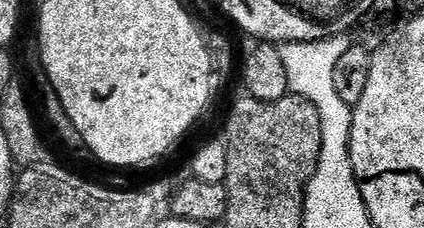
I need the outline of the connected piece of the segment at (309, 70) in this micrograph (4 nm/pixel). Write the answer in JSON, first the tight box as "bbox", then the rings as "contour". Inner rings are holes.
{"bbox":[280,34,364,206],"contour":[[[339,34],[337,38],[317,42],[285,42],[280,46],[282,64],[286,64],[288,89],[295,97],[310,100],[310,104],[318,108],[322,136],[325,140],[314,176],[308,182],[304,202],[316,202],[316,198],[320,198],[320,202],[344,202],[344,206],[348,206],[348,202],[364,202],[359,184],[356,183],[354,168],[350,164],[347,147],[353,107],[346,105],[342,96],[338,96],[334,89],[334,67],[338,65],[338,60],[342,60],[346,48],[352,45],[353,39],[348,34]]]}

